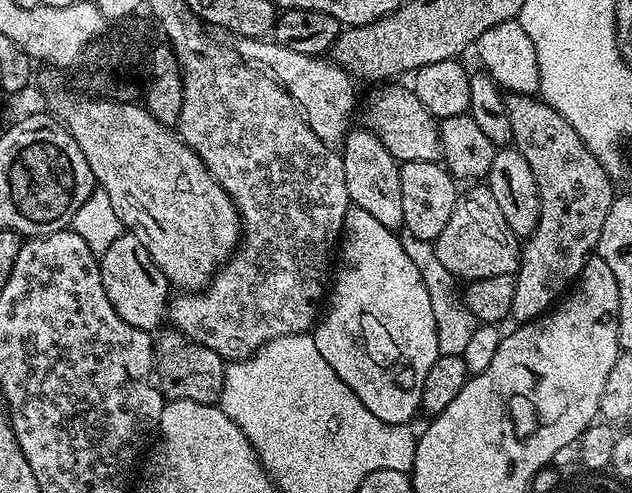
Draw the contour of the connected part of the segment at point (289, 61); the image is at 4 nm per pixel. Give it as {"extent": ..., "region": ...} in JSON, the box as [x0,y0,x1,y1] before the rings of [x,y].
{"extent":[231,37,355,147],"region":[[[233,37],[231,44],[233,50],[244,61],[268,73],[289,92],[311,131],[315,131],[315,135],[319,135],[323,143],[337,147],[344,142],[345,135],[351,128],[349,116],[353,113],[353,85],[355,85],[354,78],[345,70],[324,56],[303,55],[303,51],[291,51],[291,47],[283,47],[272,39]]]}

